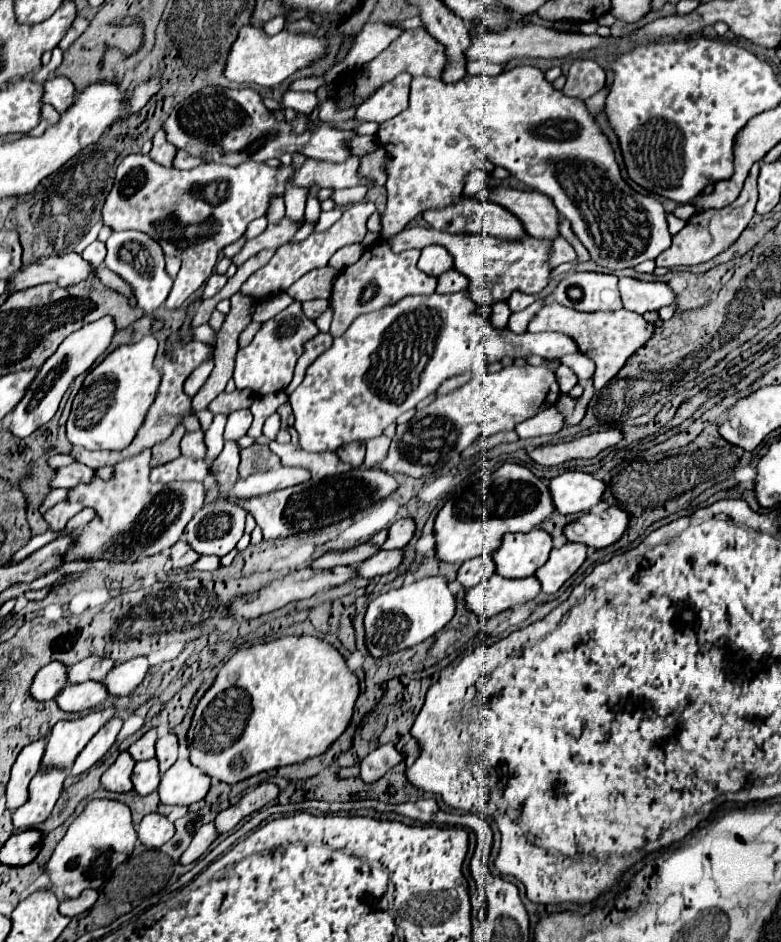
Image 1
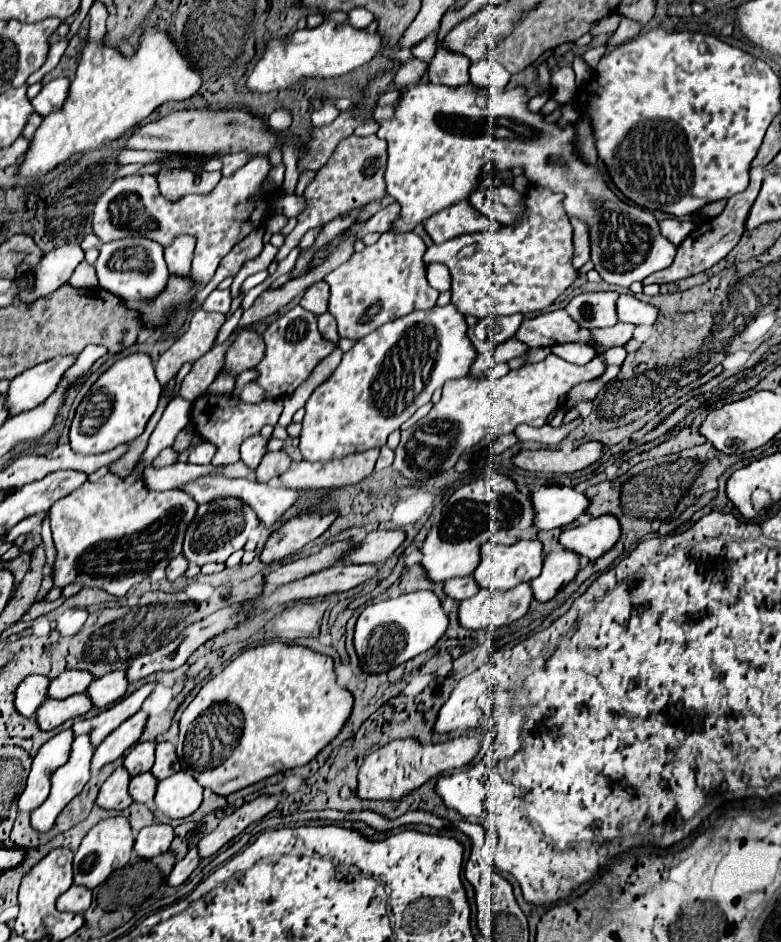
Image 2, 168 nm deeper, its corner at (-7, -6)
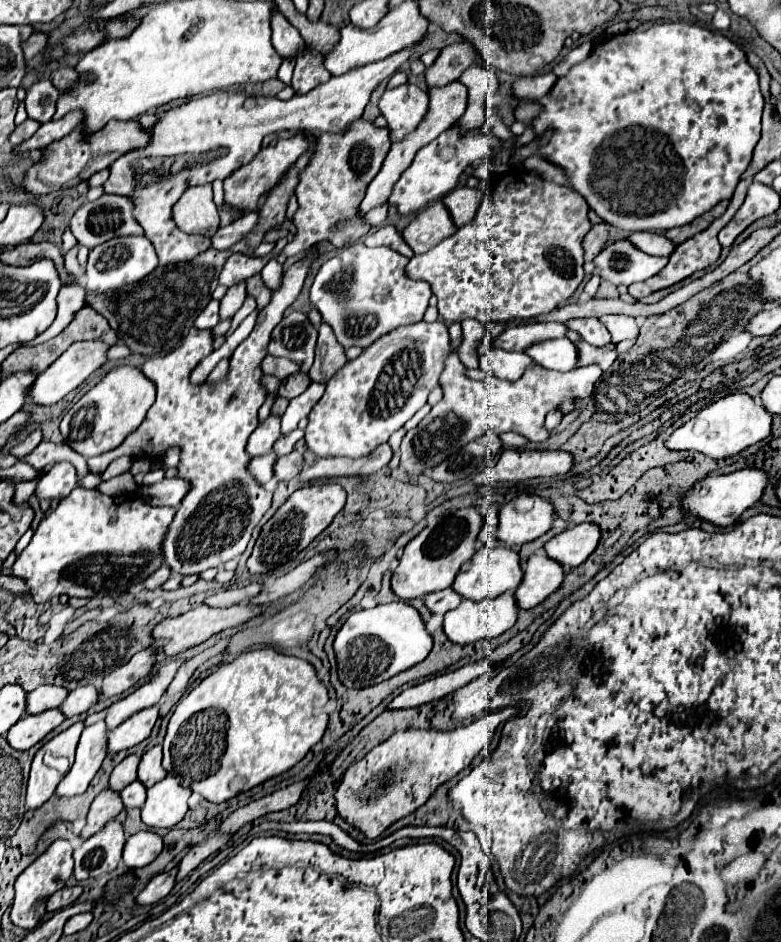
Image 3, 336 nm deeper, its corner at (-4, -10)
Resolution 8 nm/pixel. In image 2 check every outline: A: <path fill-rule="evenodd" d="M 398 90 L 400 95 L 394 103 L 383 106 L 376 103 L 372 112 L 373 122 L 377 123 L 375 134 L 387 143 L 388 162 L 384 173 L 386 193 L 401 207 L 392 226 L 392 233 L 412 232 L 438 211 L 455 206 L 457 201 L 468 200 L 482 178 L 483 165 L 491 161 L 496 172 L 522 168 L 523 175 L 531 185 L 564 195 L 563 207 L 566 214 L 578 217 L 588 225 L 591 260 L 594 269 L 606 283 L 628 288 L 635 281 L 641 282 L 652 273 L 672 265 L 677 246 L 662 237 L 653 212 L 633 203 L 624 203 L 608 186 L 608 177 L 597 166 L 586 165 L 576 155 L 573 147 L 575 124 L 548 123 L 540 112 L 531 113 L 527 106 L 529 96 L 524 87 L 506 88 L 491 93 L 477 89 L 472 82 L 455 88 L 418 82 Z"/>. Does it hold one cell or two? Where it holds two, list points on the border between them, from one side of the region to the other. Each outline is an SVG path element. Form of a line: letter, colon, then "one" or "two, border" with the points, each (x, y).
A: one

